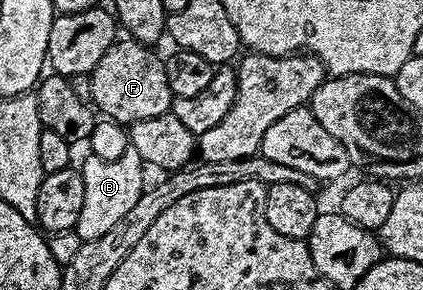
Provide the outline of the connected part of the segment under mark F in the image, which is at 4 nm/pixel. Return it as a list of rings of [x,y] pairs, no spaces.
[[[122,37],[110,46],[100,61],[96,61],[96,69],[89,73],[91,100],[105,118],[129,125],[136,121],[148,121],[148,117],[160,117],[171,110],[174,94],[172,89],[168,89],[166,65],[163,56],[158,56],[154,50],[153,46]]]

